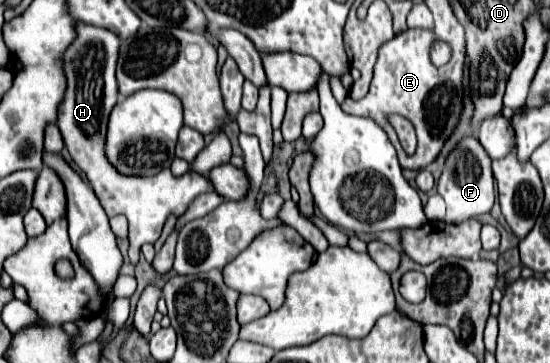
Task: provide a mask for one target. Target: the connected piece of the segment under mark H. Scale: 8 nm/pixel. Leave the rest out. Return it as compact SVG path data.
M85 22L75 24L75 40L63 52L63 72L67 80L65 98L57 108L57 126L61 130L63 142L77 162L77 166L87 174L95 196L99 198L107 216L125 214L129 220L129 260L135 266L139 260L139 250L145 242L157 242L161 236L163 224L169 214L181 216L189 202L203 192L211 190L207 176L197 172L187 172L179 178L171 170L161 170L153 178L123 178L117 174L109 162L105 162L105 130L107 118L117 102L117 82L115 82L115 64L119 54L119 38L105 30Z

